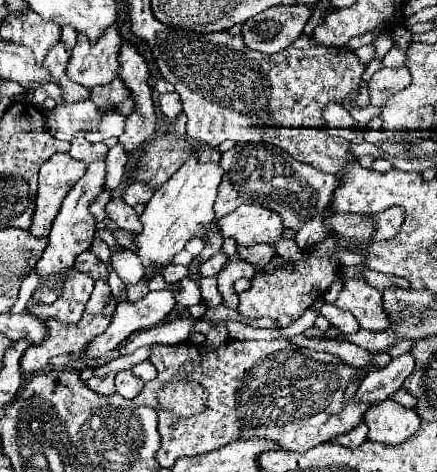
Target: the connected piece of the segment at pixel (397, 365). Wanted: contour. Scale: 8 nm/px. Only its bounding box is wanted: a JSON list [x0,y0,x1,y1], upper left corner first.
[356,353,414,405]

